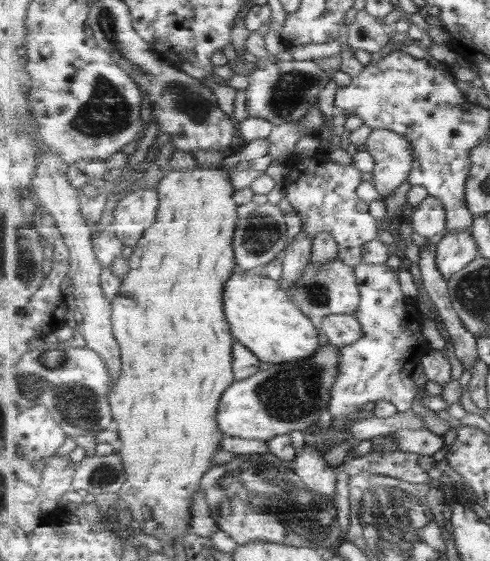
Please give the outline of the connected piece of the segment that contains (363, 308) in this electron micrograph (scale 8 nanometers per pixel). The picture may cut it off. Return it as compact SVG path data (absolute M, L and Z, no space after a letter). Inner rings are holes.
M361 262L354 267L354 272L358 277L361 294L361 305L359 305L359 309L354 315L361 322L364 334L359 338L359 341L344 345L338 349L340 366L338 367L338 378L332 389L329 407L330 415L335 419L343 419L343 417L347 417L351 413L361 411L363 405L381 400L394 404L399 412L412 410L419 389L411 375L413 375L415 367L421 363L424 354L430 350L425 335L421 333L424 317L421 316L417 309L417 304L412 294L402 289L399 270L393 270L385 263L370 264Z

